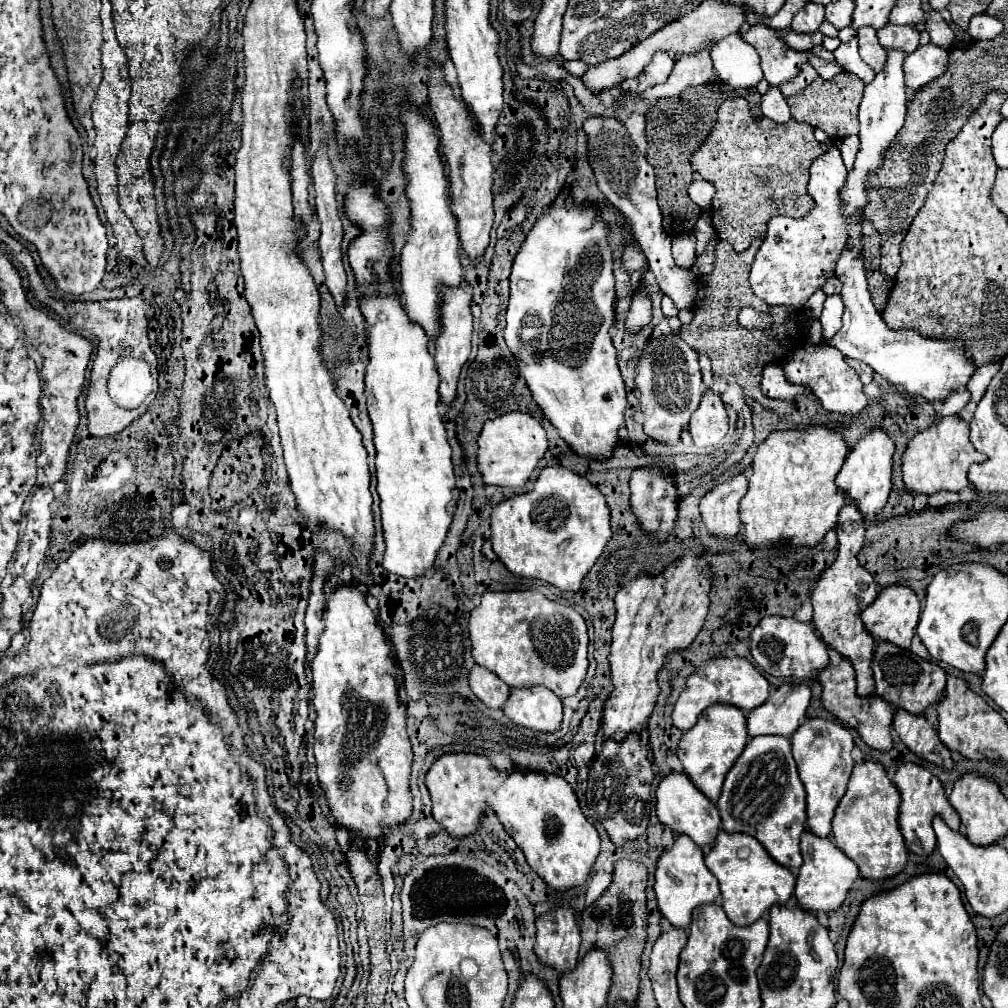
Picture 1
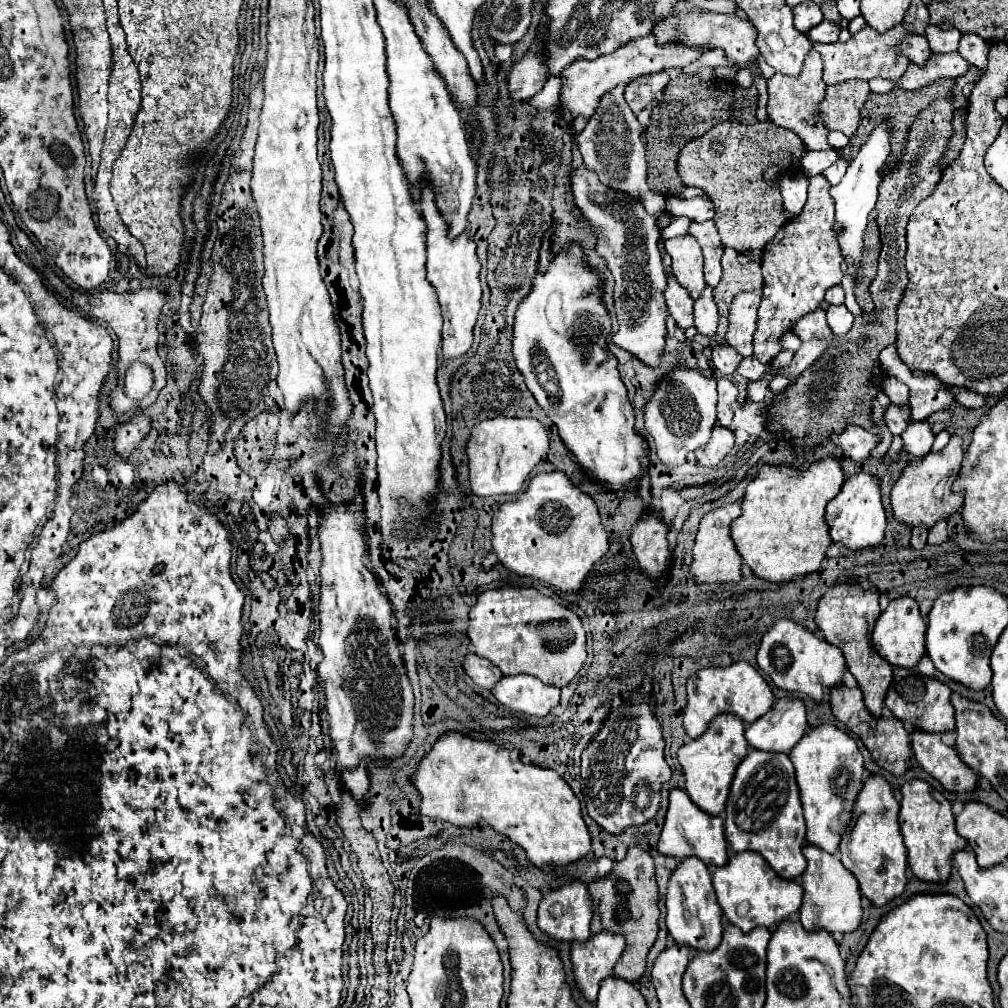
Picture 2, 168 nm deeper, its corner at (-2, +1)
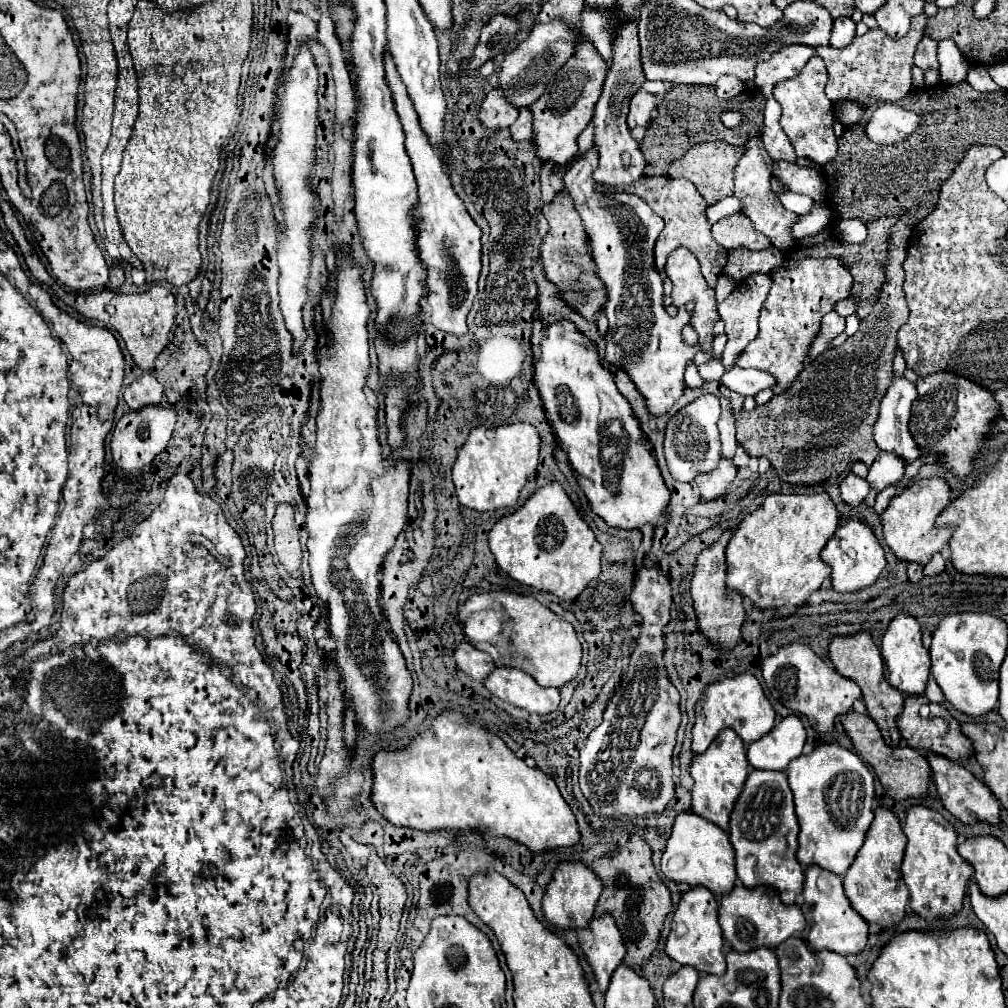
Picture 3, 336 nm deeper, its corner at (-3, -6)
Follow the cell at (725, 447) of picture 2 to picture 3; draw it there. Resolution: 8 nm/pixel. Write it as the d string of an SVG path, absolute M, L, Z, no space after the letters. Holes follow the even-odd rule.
M723 456L719 460L719 468L715 468L715 472L705 472L695 478L695 484L701 490L701 498L715 500L715 498L723 496L727 492L729 484L733 482L735 474L737 474L737 466L733 464L733 460Z

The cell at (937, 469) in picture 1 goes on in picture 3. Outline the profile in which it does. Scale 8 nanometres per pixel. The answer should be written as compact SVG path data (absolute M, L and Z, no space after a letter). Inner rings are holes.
M943 476L923 478L919 482L913 482L907 490L893 496L891 504L881 514L881 520L883 520L885 542L895 552L897 558L903 558L907 562L927 564L935 552L941 552L947 546L951 538L951 528L939 528L937 516L949 504L949 500L951 500L951 490L947 478Z

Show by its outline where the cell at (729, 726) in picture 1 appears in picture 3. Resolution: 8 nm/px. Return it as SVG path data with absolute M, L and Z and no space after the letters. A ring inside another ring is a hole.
M731 728L719 732L719 736L711 742L707 752L693 756L693 762L689 768L689 774L695 782L691 788L691 796L693 796L691 810L727 832L729 830L729 814L733 810L735 800L739 798L739 794L743 790L743 782L745 782L749 770L751 770L751 766L747 764L745 744L743 744L743 740L739 740L739 734Z

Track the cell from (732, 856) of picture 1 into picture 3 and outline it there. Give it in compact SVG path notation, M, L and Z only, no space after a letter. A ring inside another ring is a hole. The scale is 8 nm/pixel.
M737 884L731 892L721 896L719 924L723 938L737 952L747 952L757 946L779 946L783 940L799 934L805 928L803 910L797 904L783 904L777 892L769 888L743 888Z

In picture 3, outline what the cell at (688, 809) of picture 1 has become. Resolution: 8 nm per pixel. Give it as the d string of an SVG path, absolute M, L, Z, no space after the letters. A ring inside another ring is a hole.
M681 812L675 818L673 832L667 840L667 848L661 858L661 872L675 882L687 882L689 886L701 884L709 888L713 894L721 896L735 886L735 850L729 842L727 832L719 826L703 820L695 812Z

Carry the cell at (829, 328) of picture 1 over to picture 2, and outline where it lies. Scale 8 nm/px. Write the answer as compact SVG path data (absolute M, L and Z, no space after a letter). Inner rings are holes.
M830 305L828 309L828 325L836 335L846 335L852 327L854 315L846 309L846 305Z

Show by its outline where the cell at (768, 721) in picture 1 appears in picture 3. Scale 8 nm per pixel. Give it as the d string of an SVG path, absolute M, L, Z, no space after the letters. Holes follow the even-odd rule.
M785 716L767 736L761 736L755 744L749 744L747 758L753 768L759 770L785 770L787 764L797 758L805 744L805 728L799 716Z

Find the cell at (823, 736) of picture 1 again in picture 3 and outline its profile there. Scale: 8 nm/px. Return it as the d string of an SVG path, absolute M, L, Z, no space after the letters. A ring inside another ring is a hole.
M821 744L811 754L801 754L791 760L787 778L795 796L795 812L801 826L797 860L803 866L819 864L845 876L873 822L873 774L855 752L839 744Z

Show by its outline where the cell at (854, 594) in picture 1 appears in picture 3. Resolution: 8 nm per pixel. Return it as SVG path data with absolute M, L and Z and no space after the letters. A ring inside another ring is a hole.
M857 632L853 636L835 636L829 642L829 658L831 658L833 666L843 676L851 678L861 688L863 700L865 700L865 706L867 706L867 716L879 726L879 730L883 734L883 740L887 744L899 744L901 734L897 730L895 718L903 708L903 694L895 692L895 688L891 688L891 684L887 684L887 678L885 678L885 672L883 672L881 652L879 652L879 646L873 642L873 636L869 632Z

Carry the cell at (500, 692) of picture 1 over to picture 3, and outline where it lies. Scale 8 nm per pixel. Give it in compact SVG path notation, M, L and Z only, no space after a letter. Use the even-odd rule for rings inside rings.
M461 642L455 648L455 662L467 676L471 676L477 682L485 682L485 678L495 670L491 656L473 648L467 642Z

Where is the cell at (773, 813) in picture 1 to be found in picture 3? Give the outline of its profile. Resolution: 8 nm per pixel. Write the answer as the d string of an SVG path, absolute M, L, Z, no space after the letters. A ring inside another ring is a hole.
M755 772L747 776L741 796L731 812L729 838L735 848L737 878L753 888L757 884L771 886L779 892L785 904L793 904L801 894L805 874L797 860L799 822L785 772Z

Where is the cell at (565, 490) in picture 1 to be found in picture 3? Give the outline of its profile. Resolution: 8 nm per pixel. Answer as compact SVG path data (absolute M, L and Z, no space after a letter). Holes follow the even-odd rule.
M551 482L535 490L519 510L515 510L509 516L503 516L489 532L489 548L499 568L505 570L513 580L533 586L537 590L551 592L561 600L575 600L583 592L583 588L601 572L601 544L597 542L589 524L579 516L577 508L573 506L559 482Z

